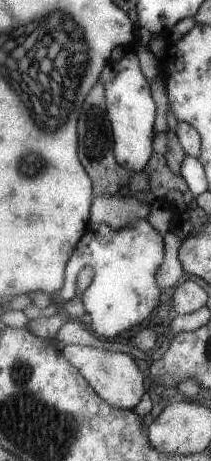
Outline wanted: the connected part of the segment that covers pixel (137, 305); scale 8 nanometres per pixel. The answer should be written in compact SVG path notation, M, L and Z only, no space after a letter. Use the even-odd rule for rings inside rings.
M147 218L131 222L120 230L112 230L107 223L90 224L67 262L65 283L59 297L63 301L77 297L77 275L83 267L93 267L93 281L81 297L85 311L92 317L88 329L99 339L113 339L147 320L155 307L162 309L166 304L166 293L155 279L157 269L163 263L164 251L165 238Z

